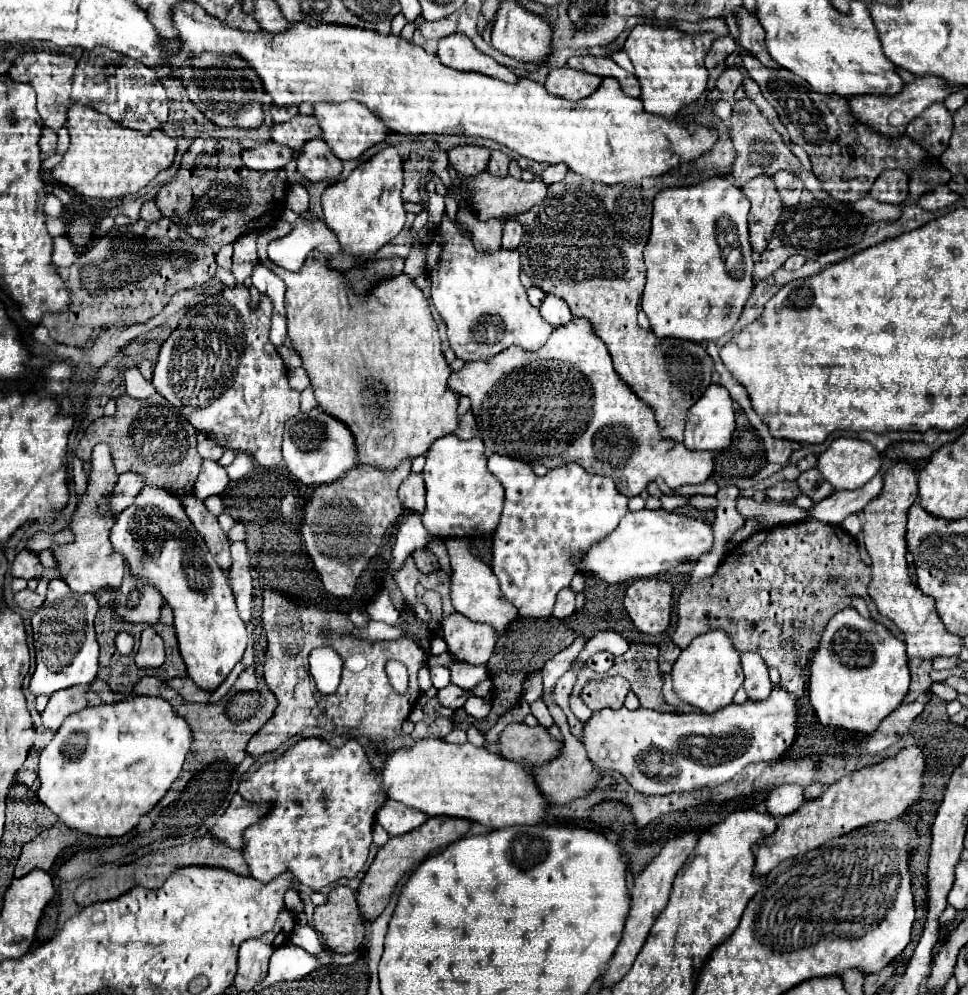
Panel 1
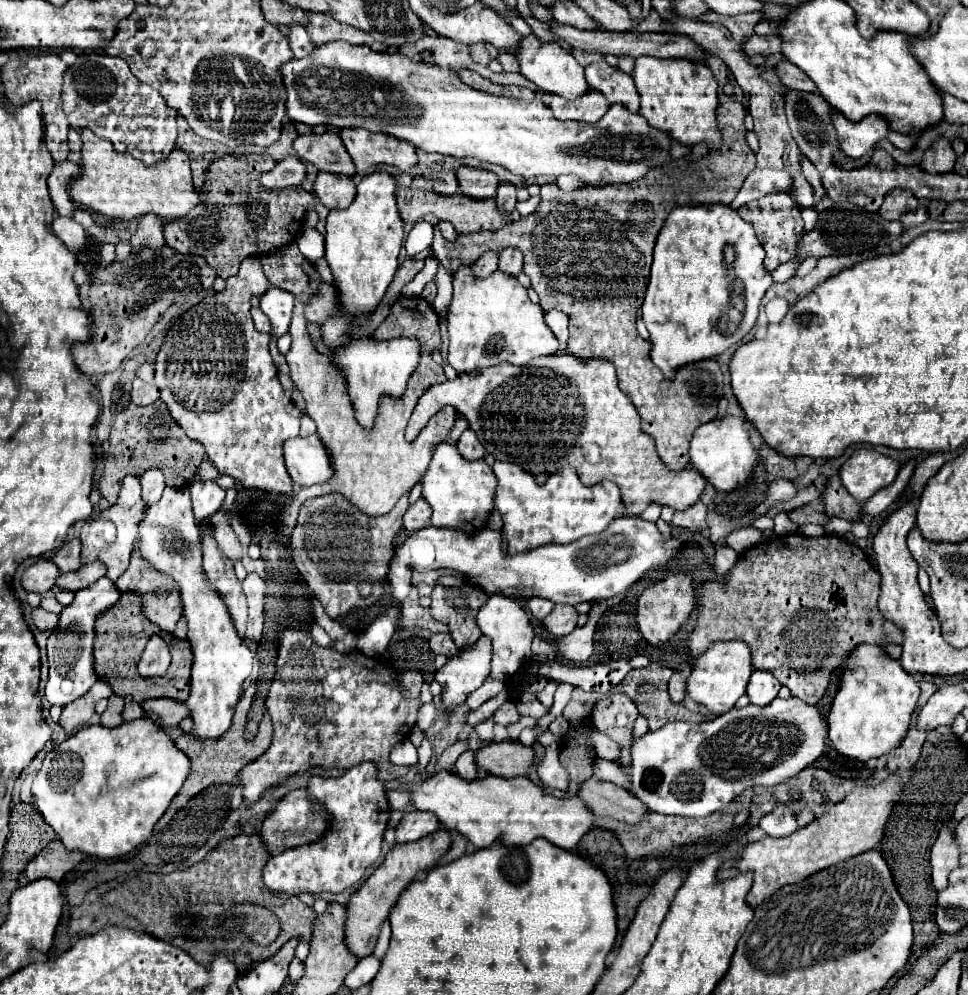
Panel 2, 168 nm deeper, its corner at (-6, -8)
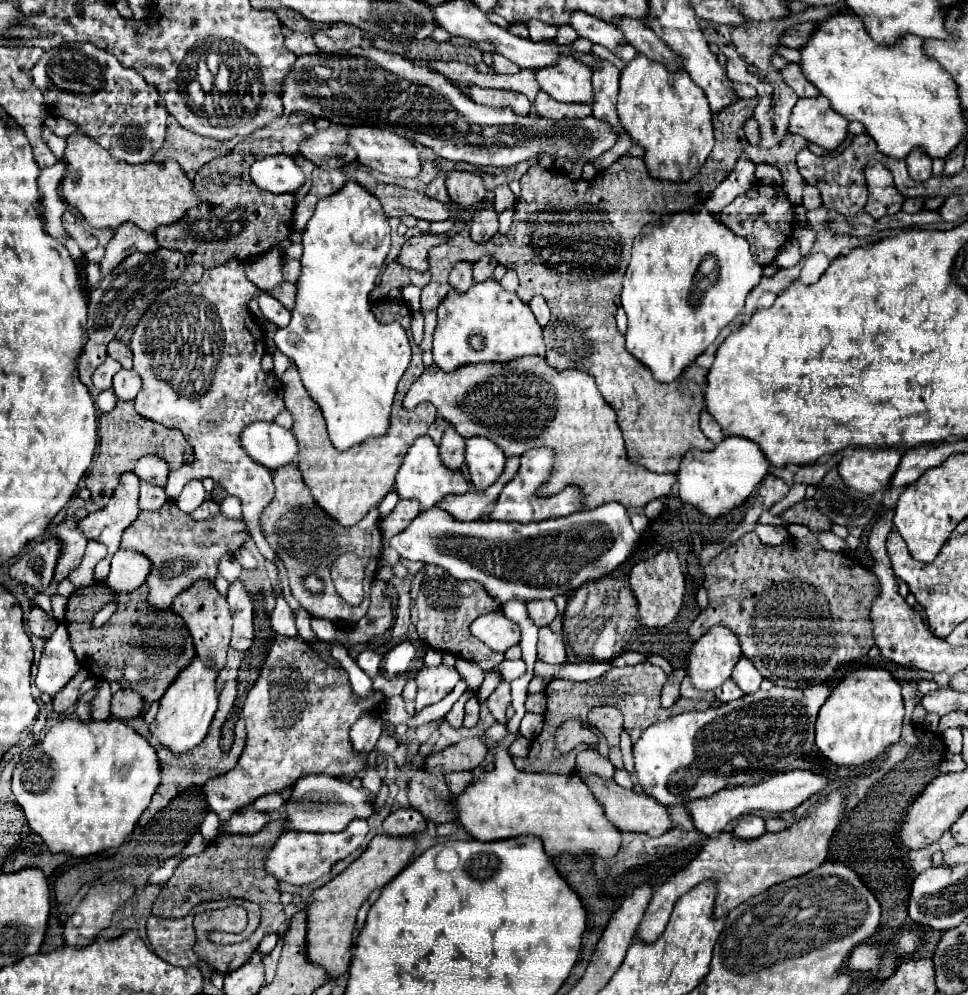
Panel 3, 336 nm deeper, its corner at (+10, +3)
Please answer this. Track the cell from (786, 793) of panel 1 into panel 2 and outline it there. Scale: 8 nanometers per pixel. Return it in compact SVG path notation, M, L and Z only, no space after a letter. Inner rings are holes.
M778 803L772 813L764 815L758 823L770 837L786 837L798 829L796 813L788 807L788 803Z

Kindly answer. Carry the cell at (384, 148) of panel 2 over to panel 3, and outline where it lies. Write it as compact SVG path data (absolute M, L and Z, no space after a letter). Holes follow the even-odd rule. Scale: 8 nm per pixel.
M350 126L348 144L356 150L360 164L372 170L378 170L382 174L388 174L394 178L416 178L422 170L422 162L416 146L408 138L402 138L392 130L374 128L374 126Z

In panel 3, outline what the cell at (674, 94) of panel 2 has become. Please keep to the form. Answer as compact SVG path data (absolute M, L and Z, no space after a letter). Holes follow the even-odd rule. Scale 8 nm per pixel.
M644 54L628 62L620 76L618 116L632 144L644 148L644 164L652 178L686 182L700 172L712 152L712 112L704 90L686 72L668 72Z

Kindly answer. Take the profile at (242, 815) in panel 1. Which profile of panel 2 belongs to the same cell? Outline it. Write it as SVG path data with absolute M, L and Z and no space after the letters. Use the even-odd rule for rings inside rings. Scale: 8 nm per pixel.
M296 789L296 791L290 791L286 797L274 801L274 809L262 819L260 829L256 833L262 839L262 843L266 845L268 853L278 855L284 849L292 849L292 847L320 839L322 833L326 831L326 827L328 827L328 815L324 813L324 809L320 811L320 807L312 805L310 797L304 791Z

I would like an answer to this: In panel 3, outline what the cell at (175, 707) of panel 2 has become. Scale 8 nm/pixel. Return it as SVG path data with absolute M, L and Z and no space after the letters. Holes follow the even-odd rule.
M118 690L116 694L112 694L110 700L110 712L116 718L134 718L140 716L140 712L144 710L144 700L140 694L136 694L134 690Z

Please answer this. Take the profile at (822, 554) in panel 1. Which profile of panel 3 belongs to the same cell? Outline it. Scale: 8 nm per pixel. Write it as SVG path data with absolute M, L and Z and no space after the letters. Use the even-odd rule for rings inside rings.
M750 532L706 566L704 586L708 590L708 608L690 626L690 640L696 642L714 624L730 628L740 640L742 654L764 678L778 686L804 688L826 682L836 668L866 656L874 646L870 608L872 600L880 594L876 576L866 566L856 564L848 554L824 550L816 534L808 534L802 540L790 538L782 546L764 546L760 538Z

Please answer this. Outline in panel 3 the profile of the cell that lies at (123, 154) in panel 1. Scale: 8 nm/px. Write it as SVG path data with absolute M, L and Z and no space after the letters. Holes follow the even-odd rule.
M84 134L68 136L64 162L68 176L62 180L62 198L72 204L92 228L116 230L120 224L132 222L144 232L154 234L158 226L174 224L184 212L188 212L188 208L200 204L192 182L186 178L178 162L170 162L166 168L154 162L116 162L108 150L100 148Z

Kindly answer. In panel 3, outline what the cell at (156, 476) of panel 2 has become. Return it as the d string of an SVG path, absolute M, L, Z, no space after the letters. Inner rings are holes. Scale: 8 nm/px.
M148 454L148 456L140 458L134 468L134 474L140 480L146 480L148 484L156 484L156 486L166 486L168 472L170 472L168 464L156 454Z

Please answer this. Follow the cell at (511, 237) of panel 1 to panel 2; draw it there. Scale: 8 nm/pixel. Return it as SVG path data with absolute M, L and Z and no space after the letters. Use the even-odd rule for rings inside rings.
M506 247L500 253L500 271L508 273L508 275L518 275L522 271L522 251L516 247Z

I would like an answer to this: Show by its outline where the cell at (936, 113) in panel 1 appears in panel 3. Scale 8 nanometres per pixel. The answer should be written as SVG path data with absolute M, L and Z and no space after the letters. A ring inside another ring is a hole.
M912 150L906 158L908 172L916 182L924 182L932 176L932 160L922 152L922 150Z

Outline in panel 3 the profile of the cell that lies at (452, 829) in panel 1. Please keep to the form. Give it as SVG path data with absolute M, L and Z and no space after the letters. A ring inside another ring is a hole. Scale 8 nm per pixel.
M374 836L360 858L356 858L344 872L340 872L328 884L314 890L308 898L308 958L314 964L320 964L330 978L340 978L350 966L358 908L370 896L372 890L386 886L408 864L412 852L414 838Z

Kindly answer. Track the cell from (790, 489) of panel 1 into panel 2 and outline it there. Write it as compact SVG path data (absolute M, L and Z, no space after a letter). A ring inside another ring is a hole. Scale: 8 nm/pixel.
M820 499L812 501L812 503L804 505L804 507L792 509L792 511L788 513L788 517L790 517L794 523L798 523L798 525L802 525L802 523L820 523L820 525L824 525L826 519L828 519L828 517L826 517L826 511L824 511L824 503L822 503Z

